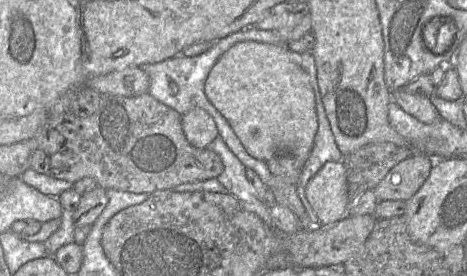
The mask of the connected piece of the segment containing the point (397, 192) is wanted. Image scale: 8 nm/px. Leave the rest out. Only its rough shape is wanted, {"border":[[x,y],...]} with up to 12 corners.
{"border":[[423,153],[402,160],[373,189],[378,202],[409,200],[432,167]]}

